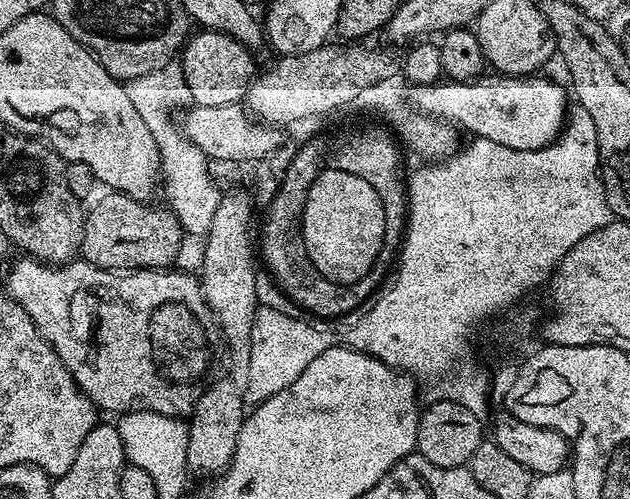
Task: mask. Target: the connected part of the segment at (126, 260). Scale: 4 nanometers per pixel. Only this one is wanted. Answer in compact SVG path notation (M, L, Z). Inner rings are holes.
M112 190L104 193L106 196L92 209L88 209L83 230L83 242L80 255L96 268L107 268L110 272L122 273L138 268L169 268L172 260L181 252L181 221L168 207L152 208L149 202L136 200L125 196L122 192Z

